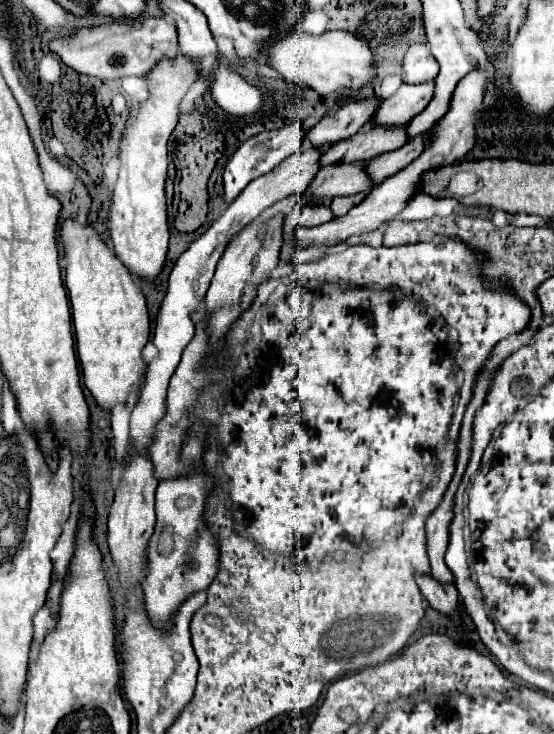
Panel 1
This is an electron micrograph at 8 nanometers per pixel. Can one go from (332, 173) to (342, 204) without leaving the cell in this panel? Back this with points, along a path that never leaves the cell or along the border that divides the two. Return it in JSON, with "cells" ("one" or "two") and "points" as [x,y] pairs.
{"cells":"two","points":[[333,199],[337,196],[350,196],[351,194],[356,194],[359,192],[367,193]]}

